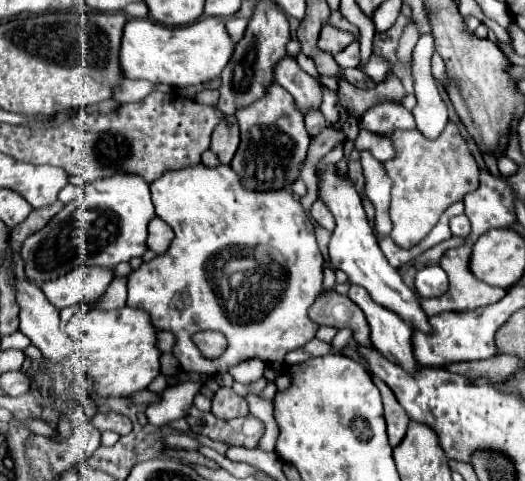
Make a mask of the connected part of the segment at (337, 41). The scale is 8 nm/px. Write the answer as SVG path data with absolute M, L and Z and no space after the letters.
M325 25L321 29L321 35L319 35L319 49L325 51L325 53L331 53L331 55L337 55L339 51L343 51L349 43L353 41L353 35L347 33L347 31L341 31L337 27L331 27L331 25Z

